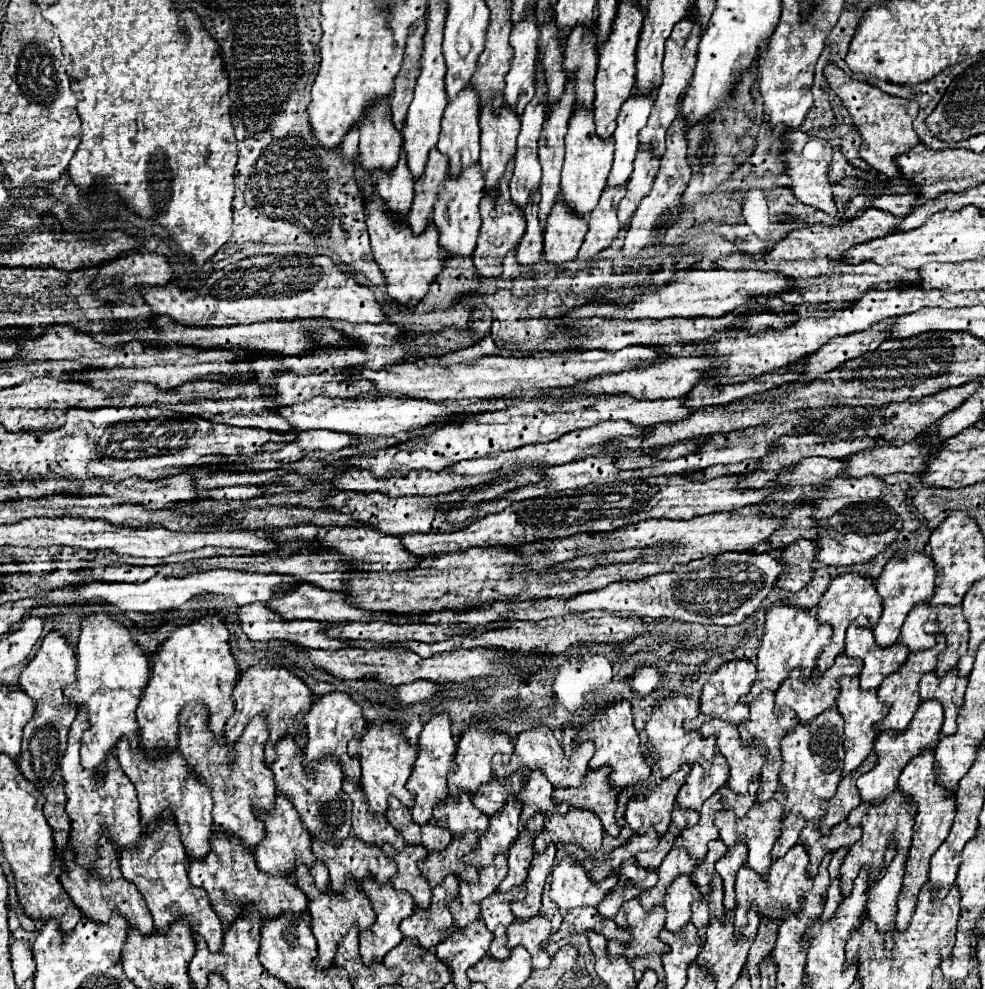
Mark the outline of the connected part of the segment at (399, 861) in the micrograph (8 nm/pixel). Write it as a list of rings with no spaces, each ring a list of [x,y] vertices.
[[[383,845],[381,849],[397,865],[397,875],[391,879],[393,887],[397,891],[407,891],[419,909],[427,909],[427,905],[431,905],[431,887],[417,867],[417,861],[427,859],[427,849],[409,845],[401,853],[397,853],[391,845]]]

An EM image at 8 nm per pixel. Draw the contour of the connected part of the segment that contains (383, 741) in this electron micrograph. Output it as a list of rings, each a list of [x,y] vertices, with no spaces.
[[[373,723],[367,727],[367,733],[361,739],[361,787],[363,787],[363,795],[371,807],[373,813],[385,815],[387,807],[389,807],[389,797],[397,797],[405,807],[413,807],[413,791],[407,791],[407,779],[413,771],[413,763],[417,759],[417,751],[415,747],[409,745],[409,741],[405,739],[405,735],[401,731],[397,731],[393,725],[385,723]]]

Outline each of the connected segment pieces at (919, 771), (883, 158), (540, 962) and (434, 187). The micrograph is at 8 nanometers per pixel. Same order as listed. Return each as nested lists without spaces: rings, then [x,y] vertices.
[[[923,751],[923,755],[915,757],[911,763],[907,763],[907,767],[901,773],[899,779],[899,791],[911,799],[911,803],[917,805],[917,813],[915,813],[915,827],[913,827],[913,845],[907,857],[907,867],[905,867],[905,877],[903,877],[903,887],[899,893],[899,901],[897,901],[897,931],[905,931],[911,923],[911,915],[915,911],[915,903],[917,903],[917,895],[921,891],[921,887],[927,881],[929,875],[929,861],[931,855],[939,849],[939,845],[947,839],[951,823],[953,823],[953,815],[955,815],[955,799],[949,797],[945,793],[943,787],[939,787],[935,783],[935,775],[933,775],[933,751]]]
[[[829,63],[825,67],[825,77],[827,77],[831,89],[837,93],[837,97],[843,101],[843,105],[851,111],[851,117],[861,133],[861,139],[863,139],[861,151],[859,151],[861,159],[867,161],[869,167],[873,167],[885,179],[891,179],[891,181],[901,179],[901,171],[899,171],[899,165],[895,163],[895,157],[899,157],[901,153],[907,153],[919,145],[919,137],[913,131],[913,121],[919,113],[917,101],[891,97],[891,95],[883,93],[881,89],[871,87],[869,83],[851,79],[833,63]]]
[[[537,915],[529,921],[513,921],[507,929],[507,949],[513,949],[517,945],[525,947],[531,953],[533,969],[547,969],[551,965],[551,957],[545,951],[545,945],[551,937],[551,923]]]
[[[433,147],[429,151],[429,161],[425,173],[415,183],[415,199],[407,215],[407,223],[415,235],[421,235],[429,223],[433,205],[439,199],[439,187],[449,179],[447,175],[447,157]]]

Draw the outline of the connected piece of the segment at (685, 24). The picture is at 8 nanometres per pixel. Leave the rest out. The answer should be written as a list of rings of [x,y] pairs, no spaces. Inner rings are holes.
[[[683,19],[681,23],[677,23],[671,31],[671,37],[665,43],[665,59],[663,59],[663,85],[659,87],[655,101],[653,101],[653,109],[649,115],[647,125],[639,131],[639,141],[641,145],[645,145],[653,157],[663,157],[665,151],[665,133],[671,127],[671,123],[679,117],[679,97],[685,91],[685,87],[689,85],[689,79],[693,75],[695,69],[695,61],[697,61],[697,45],[699,45],[699,37],[701,37],[701,27],[695,25],[695,19]]]

